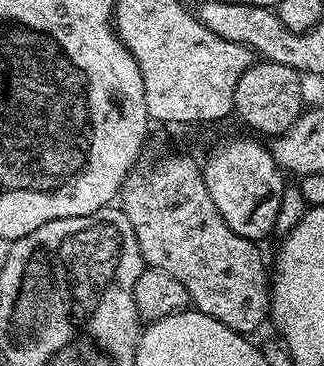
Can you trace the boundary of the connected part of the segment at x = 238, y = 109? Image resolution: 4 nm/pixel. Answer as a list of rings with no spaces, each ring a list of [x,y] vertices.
[[[256,60],[237,79],[235,88],[234,112],[256,134],[268,133],[268,138],[282,137],[293,127],[293,123],[305,108],[303,102],[304,78],[293,67],[285,67],[285,63]]]

